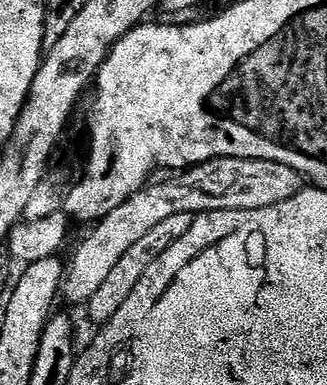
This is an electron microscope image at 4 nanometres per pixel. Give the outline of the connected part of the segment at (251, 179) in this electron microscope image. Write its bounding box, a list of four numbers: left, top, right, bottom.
[63,158,302,306]

